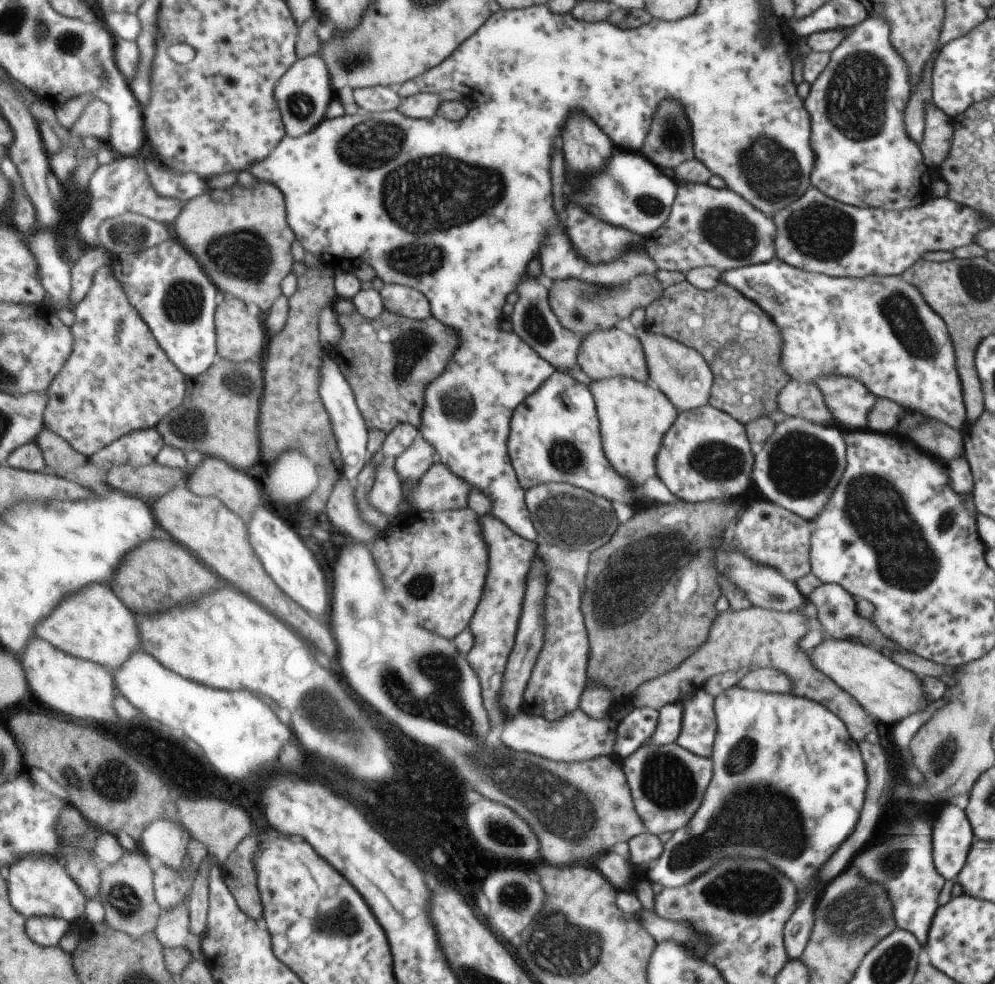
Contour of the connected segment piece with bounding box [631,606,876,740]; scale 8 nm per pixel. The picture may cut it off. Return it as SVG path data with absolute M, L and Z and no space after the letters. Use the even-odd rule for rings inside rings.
M748 606L736 612L717 612L706 642L675 670L639 684L631 694L632 706L651 707L657 711L664 704L677 701L679 690L687 690L687 686L699 686L714 674L729 670L733 672L739 668L776 668L792 680L793 688L789 693L807 697L830 709L842 719L847 728L851 728L851 736L855 736L855 740L861 740L867 732L876 730L875 722L871 720L870 713L865 714L862 706L849 698L849 693L845 694L844 689L815 668L807 652L799 649L797 642L805 634L807 622L810 621L805 609L783 612Z

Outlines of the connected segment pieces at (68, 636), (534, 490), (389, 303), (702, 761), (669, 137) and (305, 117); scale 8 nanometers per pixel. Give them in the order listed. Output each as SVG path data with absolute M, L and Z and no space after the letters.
M93 583L69 595L36 626L36 634L73 656L117 670L135 649L141 649L135 612L105 583Z
M546 482L528 488L525 491L525 503L537 530L538 541L545 546L578 547L591 551L604 545L618 527L607 499L567 483Z
M384 284L378 293L385 311L416 321L430 316L428 300L414 288Z
M645 742L625 758L618 759L625 775L632 803L646 832L661 836L685 827L702 804L704 793L711 784L713 761L697 756L677 743L653 745Z
M661 100L659 108L655 108L651 117L649 128L651 132L647 132L647 140L643 141L643 148L640 148L639 152L656 167L673 171L678 164L694 158L692 130L685 116L685 110L677 100Z
M319 54L297 59L297 62L279 80L275 96L278 98L278 105L282 110L286 134L299 138L299 136L311 132L326 118L327 109L330 107L331 101L336 98L328 64Z

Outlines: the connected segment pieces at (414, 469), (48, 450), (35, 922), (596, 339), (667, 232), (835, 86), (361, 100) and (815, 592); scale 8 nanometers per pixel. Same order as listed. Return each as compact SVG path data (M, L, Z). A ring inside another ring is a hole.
M419 434L393 461L393 467L400 480L421 478L435 462L432 446Z
M49 427L41 431L38 436L37 443L44 452L46 464L54 466L54 464L61 464L61 466L83 466L88 458L83 454L79 454L73 450L70 441L59 436L59 433L53 432Z
M33 915L26 919L26 929L29 936L39 944L54 947L61 944L71 923L64 918L47 915Z
M617 328L590 332L581 337L576 364L593 381L627 377L634 381L649 382L645 354L635 336L630 336Z
M683 183L670 208L669 218L656 232L644 238L644 248L664 271L687 271L713 267L720 271L766 263L776 255L776 226L738 193L726 188L712 188L707 183Z
M881 15L866 17L830 53L830 62L810 84L807 112L811 112L811 148L815 148L815 168L810 170L810 186L837 202L854 207L901 211L923 204L931 197L932 171L925 163L920 145L906 132L903 110L911 92L911 72L892 47L891 28Z
M394 86L355 89L353 96L359 111L370 114L396 112L401 99L398 88Z
M822 583L812 590L808 600L816 611L818 625L822 627L821 630L829 637L833 637L835 640L853 641L872 649L886 649L891 653L899 653L903 650L895 641L880 633L878 628L869 619L862 617L856 611L855 598L851 597L850 593L840 584Z

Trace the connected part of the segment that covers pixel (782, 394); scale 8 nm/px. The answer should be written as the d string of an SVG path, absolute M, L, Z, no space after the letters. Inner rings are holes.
M789 379L779 390L775 402L777 410L787 416L801 417L822 425L834 424L820 390L809 381Z

